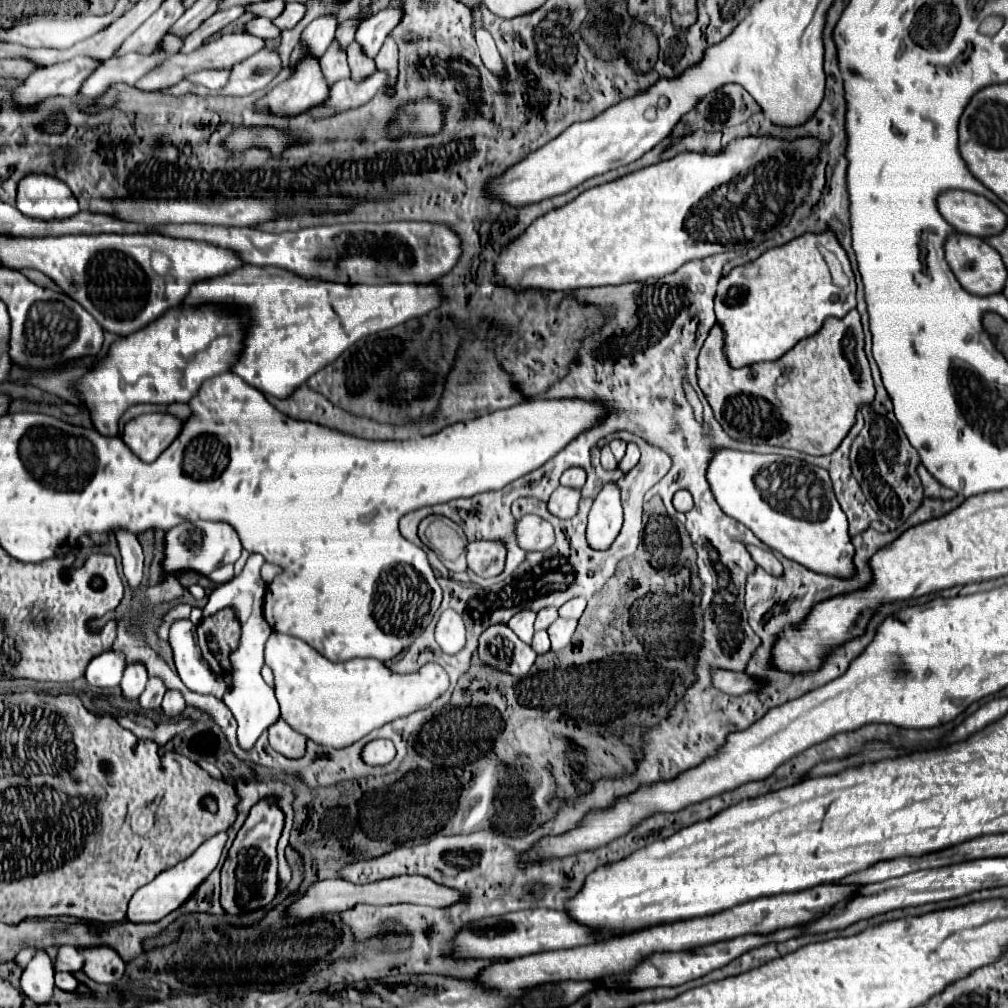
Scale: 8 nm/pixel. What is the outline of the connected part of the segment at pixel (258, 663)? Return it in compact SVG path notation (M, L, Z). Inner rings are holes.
M250 554L242 574L238 574L236 578L232 578L230 582L218 586L212 590L208 604L204 606L204 616L214 614L216 610L222 610L224 606L232 606L236 610L236 616L242 624L242 638L240 638L240 646L238 650L234 650L230 654L230 662L232 662L232 684L226 690L226 696L222 698L224 704L232 710L234 718L238 720L238 744L242 750L248 750L256 744L258 736L262 732L266 732L274 720L280 718L280 708L274 696L274 688L268 686L264 682L264 678L260 676L260 670L264 666L264 644L268 640L268 636L272 634L270 624L264 620L262 616L262 604L264 604L264 594L266 594L266 584L260 578L260 568L266 560L260 554Z

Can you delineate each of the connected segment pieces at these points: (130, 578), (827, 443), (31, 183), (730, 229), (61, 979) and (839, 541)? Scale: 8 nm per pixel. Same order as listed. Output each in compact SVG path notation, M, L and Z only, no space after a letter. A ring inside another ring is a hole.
M118 530L116 540L122 554L123 573L132 590L137 589L143 579L144 554L138 538L130 532Z
M854 308L846 318L828 318L810 338L774 362L732 368L724 352L720 324L710 330L698 354L698 386L720 426L736 440L774 444L822 456L838 448L862 406L874 400L874 382L864 354L864 332Z
M32 172L18 182L16 206L30 218L68 218L80 212L78 202L62 180Z
M774 136L734 138L718 154L682 152L670 160L640 168L622 178L582 192L574 202L538 218L496 260L496 282L512 288L570 290L642 282L676 272L686 260L718 252L744 252L788 226L814 180L824 142L816 136L782 140Z
M56 972L56 986L66 992L74 992L78 988L78 980L68 972Z
M718 448L712 450L706 480L722 512L750 528L772 550L820 574L854 574L848 520L824 468L778 454Z

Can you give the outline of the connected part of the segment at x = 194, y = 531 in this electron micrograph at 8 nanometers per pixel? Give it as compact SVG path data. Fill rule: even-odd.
M198 520L196 524L180 524L166 532L166 560L164 572L166 578L174 576L180 570L194 570L208 576L212 570L220 568L222 564L234 564L240 558L242 544L236 530L224 522L204 522Z

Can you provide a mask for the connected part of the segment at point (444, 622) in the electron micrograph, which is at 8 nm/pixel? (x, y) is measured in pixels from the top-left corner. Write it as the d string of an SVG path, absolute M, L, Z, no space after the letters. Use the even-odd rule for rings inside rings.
M444 610L436 624L436 642L446 654L456 654L466 644L464 620L454 610Z

